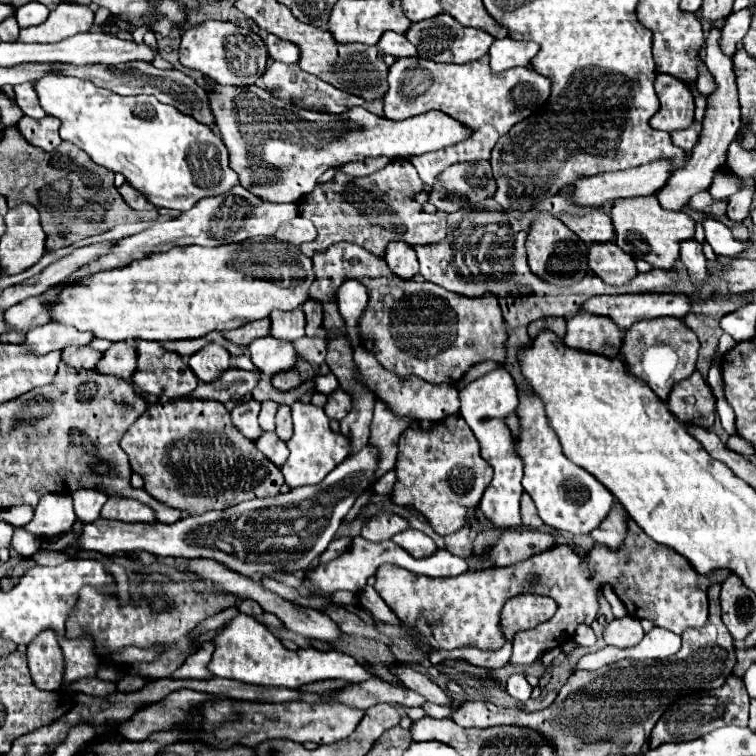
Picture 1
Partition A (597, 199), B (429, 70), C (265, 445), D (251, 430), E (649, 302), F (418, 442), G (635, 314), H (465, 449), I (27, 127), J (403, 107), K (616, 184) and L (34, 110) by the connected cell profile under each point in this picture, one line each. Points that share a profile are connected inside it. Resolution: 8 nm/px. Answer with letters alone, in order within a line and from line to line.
A K
B J
C
D
E G
F H
I
L

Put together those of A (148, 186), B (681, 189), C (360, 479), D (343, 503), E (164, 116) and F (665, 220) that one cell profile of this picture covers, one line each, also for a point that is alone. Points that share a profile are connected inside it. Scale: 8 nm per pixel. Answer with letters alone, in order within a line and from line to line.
A E
B
C D
F

